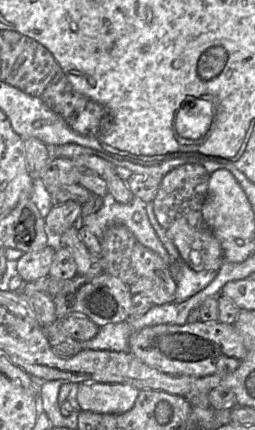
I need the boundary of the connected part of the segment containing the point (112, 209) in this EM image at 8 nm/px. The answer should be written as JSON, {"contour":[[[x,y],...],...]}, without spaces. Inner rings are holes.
{"contour":[[[110,196],[106,197],[103,206],[97,212],[81,217],[79,224],[88,227],[100,243],[109,226],[123,224],[142,245],[156,252],[169,265],[172,261],[149,221],[147,203],[138,197],[134,196],[126,204],[119,203]]]}

